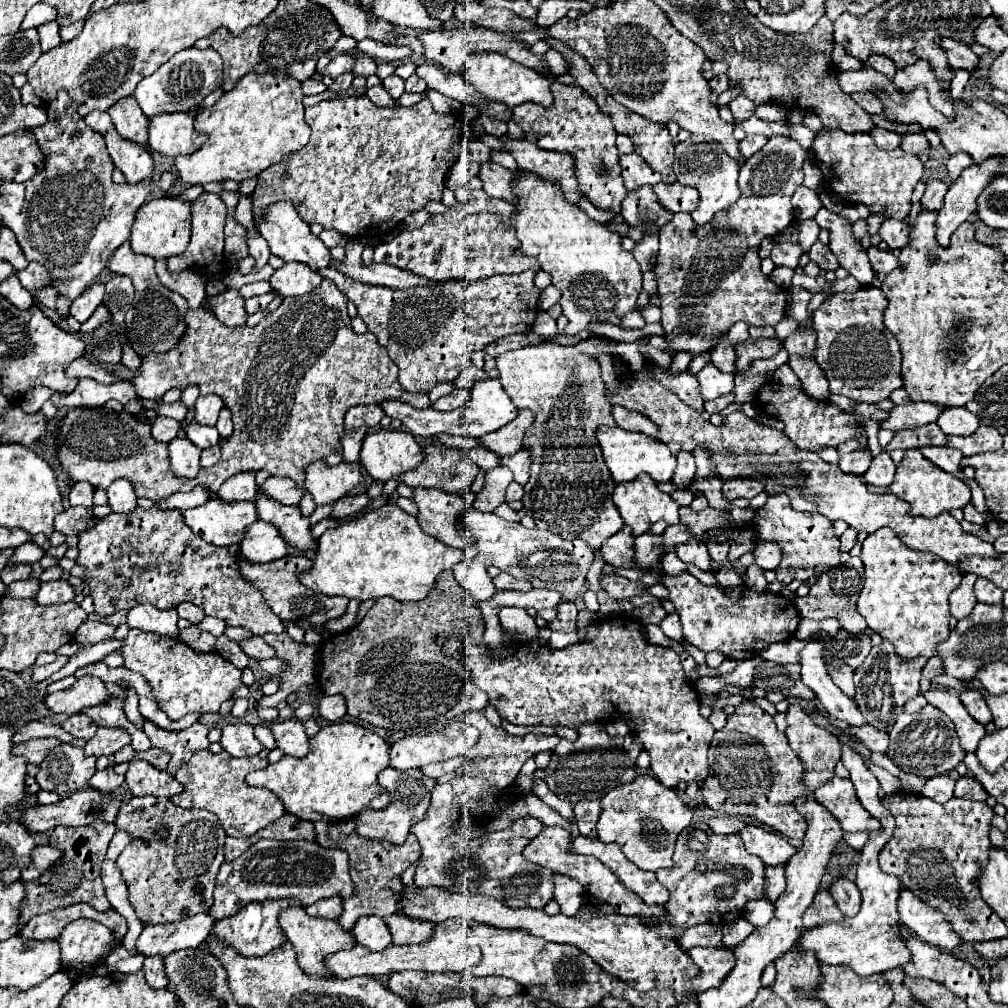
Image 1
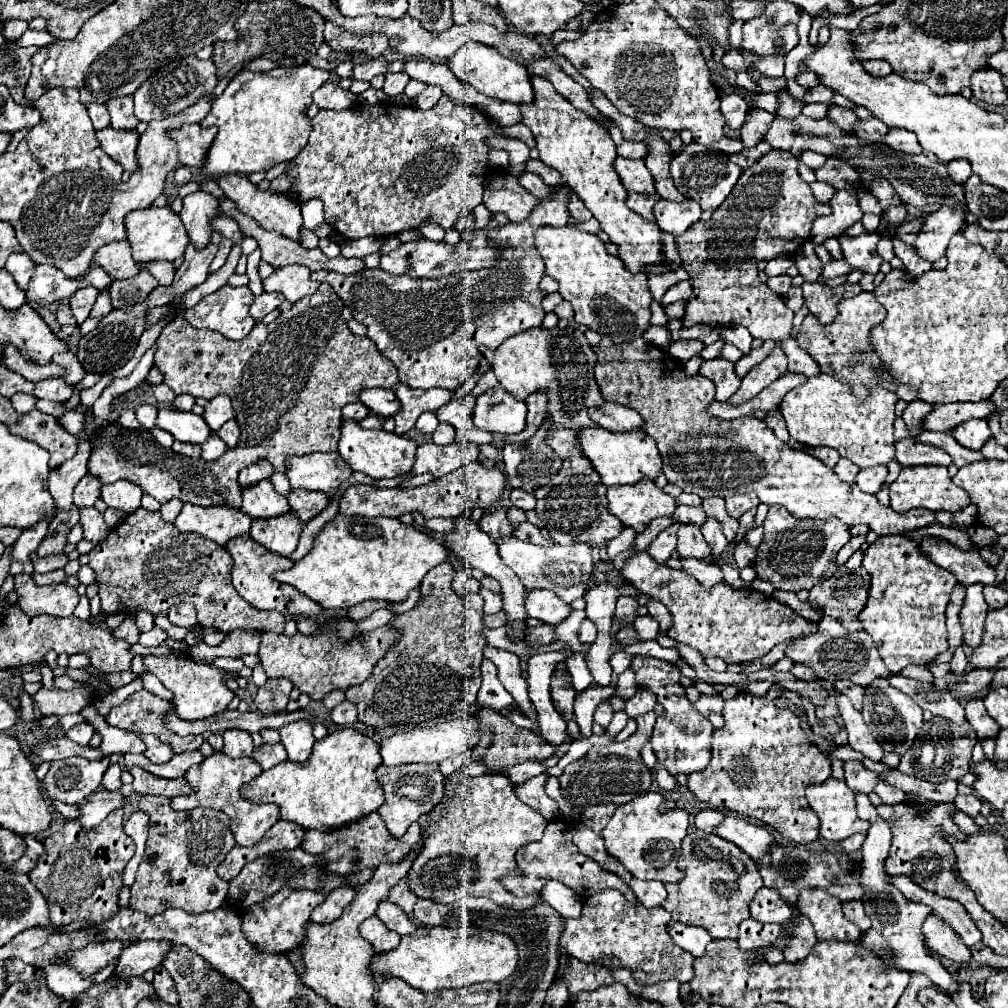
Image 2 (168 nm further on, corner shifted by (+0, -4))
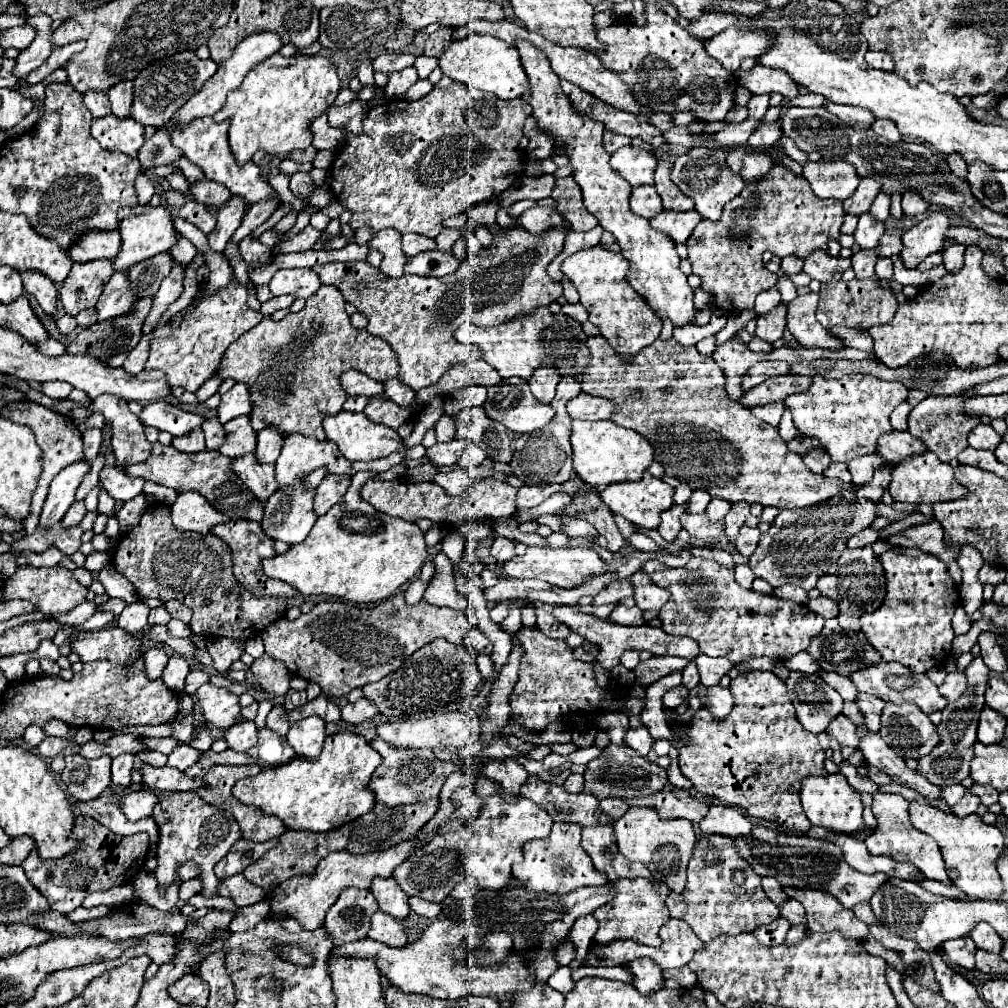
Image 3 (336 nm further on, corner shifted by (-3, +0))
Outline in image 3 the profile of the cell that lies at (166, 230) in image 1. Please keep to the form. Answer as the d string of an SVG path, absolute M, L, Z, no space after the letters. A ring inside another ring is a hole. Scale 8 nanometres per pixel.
M164 205L122 207L122 211L118 211L118 231L122 237L122 247L116 255L116 259L112 261L114 271L128 271L132 265L136 265L144 259L150 259L156 253L164 253L176 243L176 229L172 225L172 215Z

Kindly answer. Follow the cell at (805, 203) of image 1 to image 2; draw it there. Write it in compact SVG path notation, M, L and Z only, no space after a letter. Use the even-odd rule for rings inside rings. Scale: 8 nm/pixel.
M819 181L811 183L811 191L813 191L813 195L815 195L815 199L817 199L819 203L829 203L829 199L831 199L833 193L835 193L835 189L833 189L831 185L819 183Z

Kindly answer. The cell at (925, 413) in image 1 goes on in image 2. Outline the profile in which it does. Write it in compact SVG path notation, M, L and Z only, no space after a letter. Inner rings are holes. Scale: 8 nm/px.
M989 401L977 403L947 403L935 405L933 411L923 419L923 431L949 431L951 427L967 421L967 419L985 419L995 407Z

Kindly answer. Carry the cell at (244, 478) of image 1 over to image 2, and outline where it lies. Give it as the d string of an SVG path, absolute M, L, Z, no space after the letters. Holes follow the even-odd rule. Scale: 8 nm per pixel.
M257 461L251 467L245 467L239 473L239 485L241 487L251 487L263 479L269 479L273 475L273 467L269 461Z

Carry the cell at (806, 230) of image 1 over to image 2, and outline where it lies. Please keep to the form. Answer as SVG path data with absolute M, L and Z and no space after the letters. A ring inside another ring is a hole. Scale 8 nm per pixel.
M837 189L829 207L831 207L831 215L821 215L813 223L811 239L809 239L813 245L821 245L827 237L841 235L849 225L861 221L863 217L857 205L855 189Z

